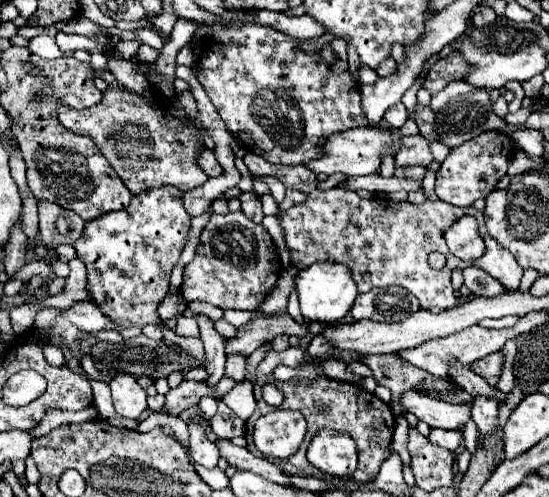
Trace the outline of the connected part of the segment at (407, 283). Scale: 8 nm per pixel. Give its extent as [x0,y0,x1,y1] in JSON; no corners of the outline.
[281,189,523,312]

